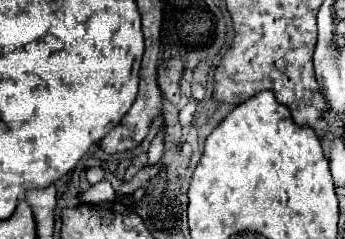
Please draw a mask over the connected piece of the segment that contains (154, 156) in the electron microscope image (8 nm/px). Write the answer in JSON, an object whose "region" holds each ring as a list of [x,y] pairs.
{"region":[[[159,132],[157,138],[153,140],[153,144],[149,148],[149,160],[147,160],[147,164],[149,166],[157,164],[161,160],[161,156],[163,156],[163,132]]]}

